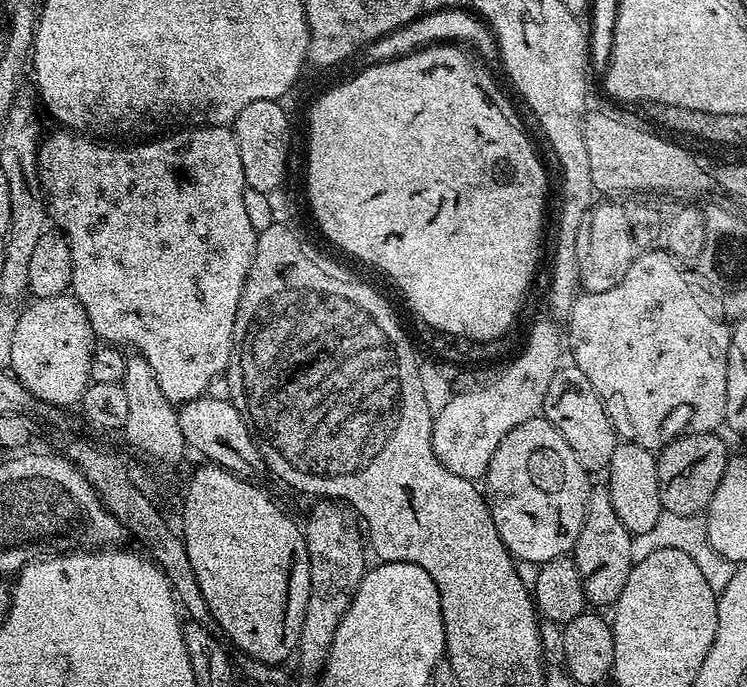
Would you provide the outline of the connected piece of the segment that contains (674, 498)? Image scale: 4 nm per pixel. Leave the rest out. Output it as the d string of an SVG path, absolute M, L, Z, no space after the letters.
M688 430L685 432L685 436L680 436L669 444L667 441L659 449L656 465L658 466L660 506L663 511L670 514L699 516L714 498L714 490L718 490L718 482L722 482L722 474L726 474L730 451L728 452L723 438L716 436L715 431Z

